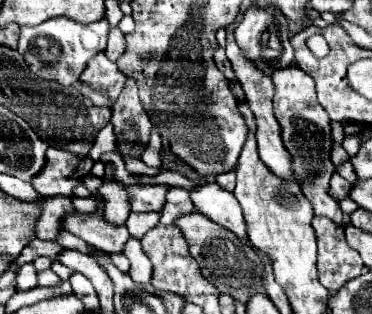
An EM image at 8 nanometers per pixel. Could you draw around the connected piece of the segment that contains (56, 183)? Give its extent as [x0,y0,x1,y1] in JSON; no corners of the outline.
[30,149,92,197]

